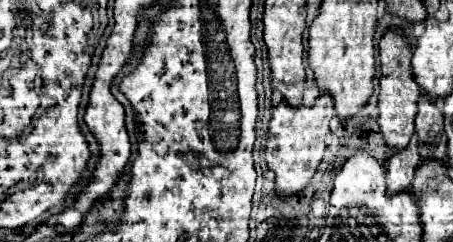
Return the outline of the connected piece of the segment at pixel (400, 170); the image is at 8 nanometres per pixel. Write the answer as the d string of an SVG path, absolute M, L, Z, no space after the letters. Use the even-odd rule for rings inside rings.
M416 135L410 139L404 151L398 151L388 161L388 175L386 175L386 195L396 195L402 191L410 191L410 183L414 179L414 171L420 167L418 155L418 139Z

